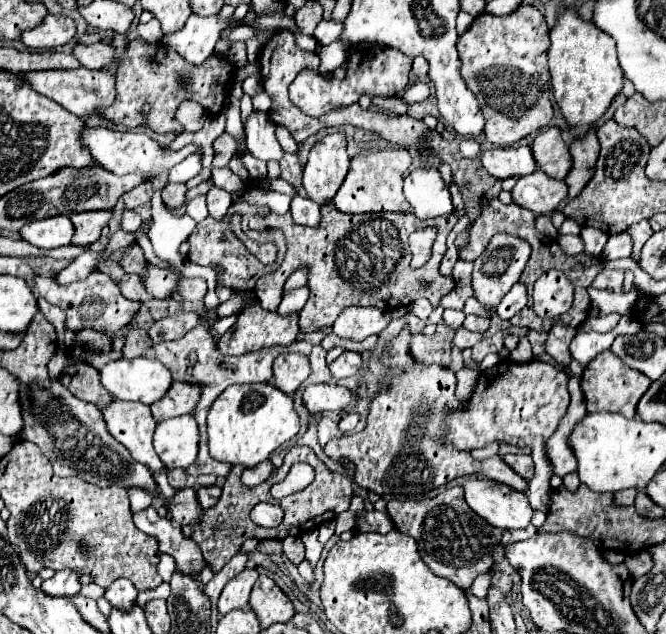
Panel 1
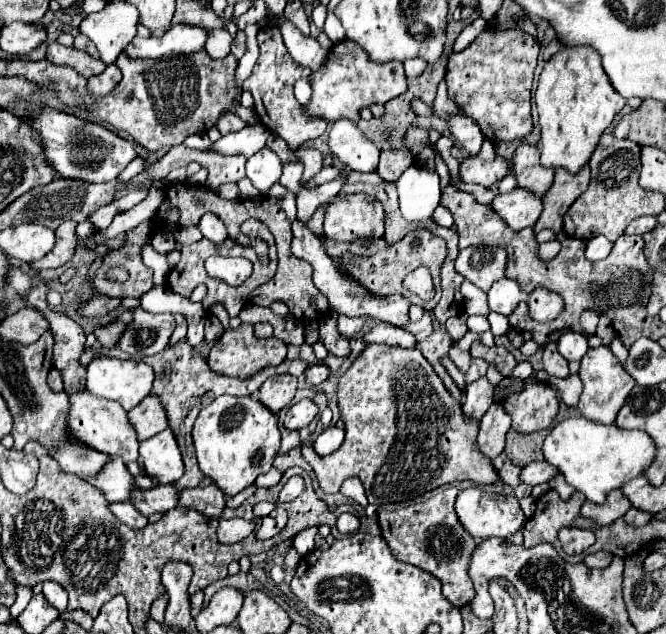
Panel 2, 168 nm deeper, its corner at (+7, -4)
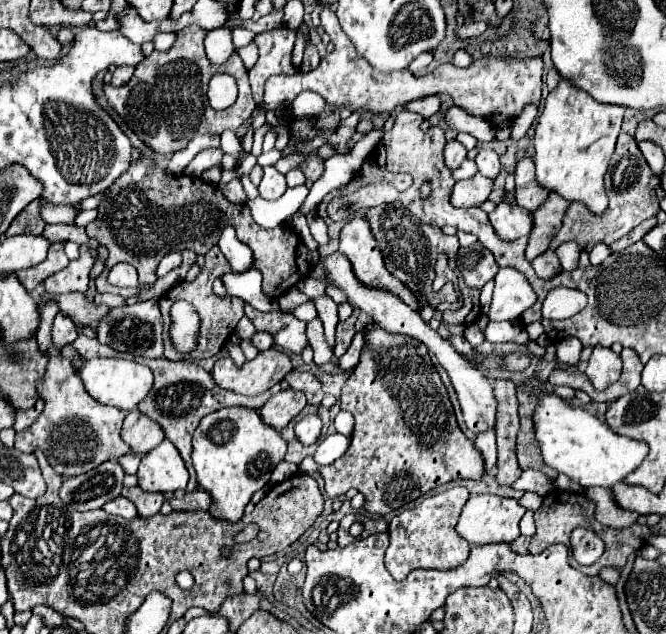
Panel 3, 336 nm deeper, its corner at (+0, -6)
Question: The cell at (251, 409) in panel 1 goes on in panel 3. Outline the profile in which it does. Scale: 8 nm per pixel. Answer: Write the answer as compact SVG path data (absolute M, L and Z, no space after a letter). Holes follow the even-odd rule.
M225 407L203 417L193 433L191 457L199 489L207 491L211 497L211 517L229 523L239 521L253 493L269 483L271 473L277 463L283 461L285 451L285 439L273 427L267 427L257 411L245 407Z

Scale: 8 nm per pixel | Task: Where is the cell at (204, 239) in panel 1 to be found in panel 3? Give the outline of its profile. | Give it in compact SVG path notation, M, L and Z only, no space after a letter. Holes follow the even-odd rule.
M213 247L207 255L205 255L205 269L201 271L201 275L193 281L193 283L179 283L175 285L169 293L165 293L161 299L159 299L159 309L161 309L161 315L163 315L163 323L165 327L169 327L169 309L171 305L177 301L177 299L185 299L189 301L195 311L199 313L201 317L201 335L199 335L199 347L191 353L191 355L179 355L171 345L165 345L165 351L163 351L163 357L165 359L175 359L175 357L183 357L183 359L191 359L191 361L201 361L201 359L209 359L213 355L217 355L223 347L225 347L225 341L233 335L235 331L235 325L239 323L239 319L243 317L243 301L237 299L237 297L215 297L211 285L215 281L215 275L221 275L221 273L227 273L231 271L231 267L227 267L227 259L223 259L223 253L219 251L219 247Z

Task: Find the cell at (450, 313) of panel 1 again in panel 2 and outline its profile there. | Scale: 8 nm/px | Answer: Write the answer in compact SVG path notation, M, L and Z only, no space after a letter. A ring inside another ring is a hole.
M456 315L456 317L450 317L446 323L444 323L444 327L446 327L446 331L448 331L448 335L452 337L452 339L462 339L464 337L464 333L468 331L466 329L466 315Z

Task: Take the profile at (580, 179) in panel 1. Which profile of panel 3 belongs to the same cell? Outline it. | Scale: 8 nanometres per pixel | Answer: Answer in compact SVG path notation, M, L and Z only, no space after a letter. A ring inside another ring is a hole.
M549 195L547 201L533 213L533 229L529 233L529 243L525 249L527 261L533 261L537 255L549 249L549 241L553 239L555 231L559 231L567 207L569 203L563 203L559 195Z

